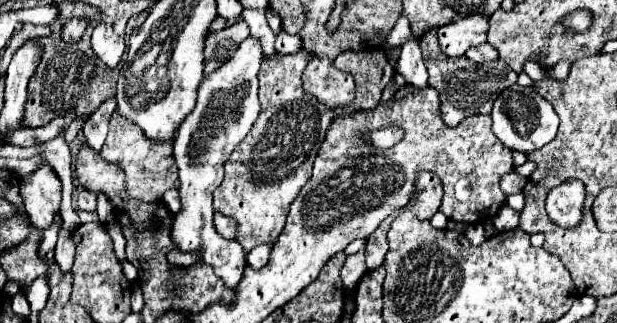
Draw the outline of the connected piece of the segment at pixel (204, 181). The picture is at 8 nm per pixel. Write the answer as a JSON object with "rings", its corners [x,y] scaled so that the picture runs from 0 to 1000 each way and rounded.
{"rings":[[[404,111],[400,124],[394,124],[394,136],[387,136],[381,173],[371,192],[335,229],[323,266],[319,328],[310,359],[303,359],[293,384],[280,446],[280,489],[290,520],[293,644],[280,663],[277,743],[293,780],[319,780],[326,811],[339,817],[348,848],[365,873],[365,885],[387,879],[400,811],[391,755],[352,724],[345,693],[342,601],[361,563],[361,508],[387,452],[387,440],[400,421],[413,365],[420,359],[417,229],[423,211],[423,180],[423,130]]]}

